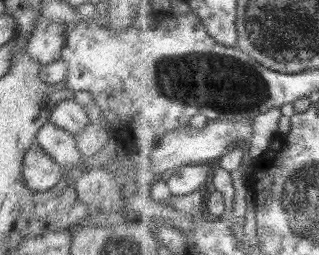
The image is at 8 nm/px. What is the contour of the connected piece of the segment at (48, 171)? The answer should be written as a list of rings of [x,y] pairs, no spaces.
[[[34,143],[24,153],[21,161],[21,176],[30,191],[45,192],[61,177],[63,171]]]

